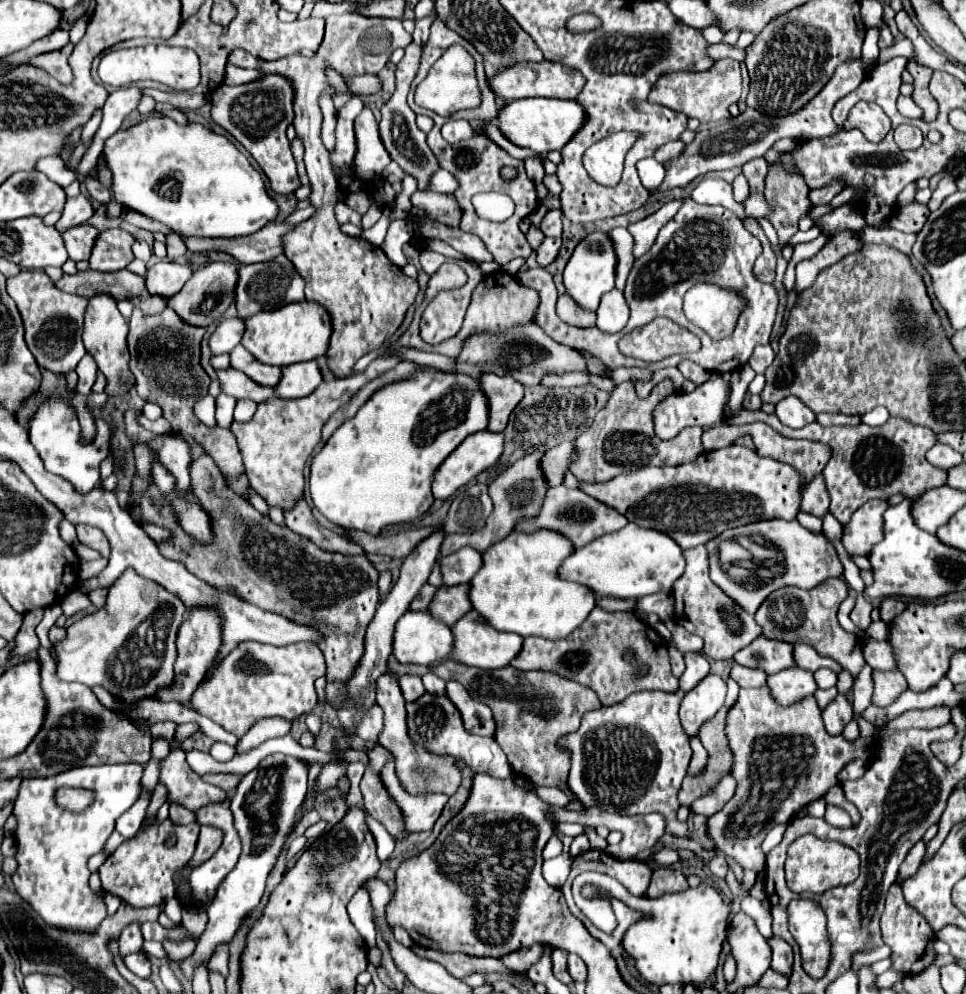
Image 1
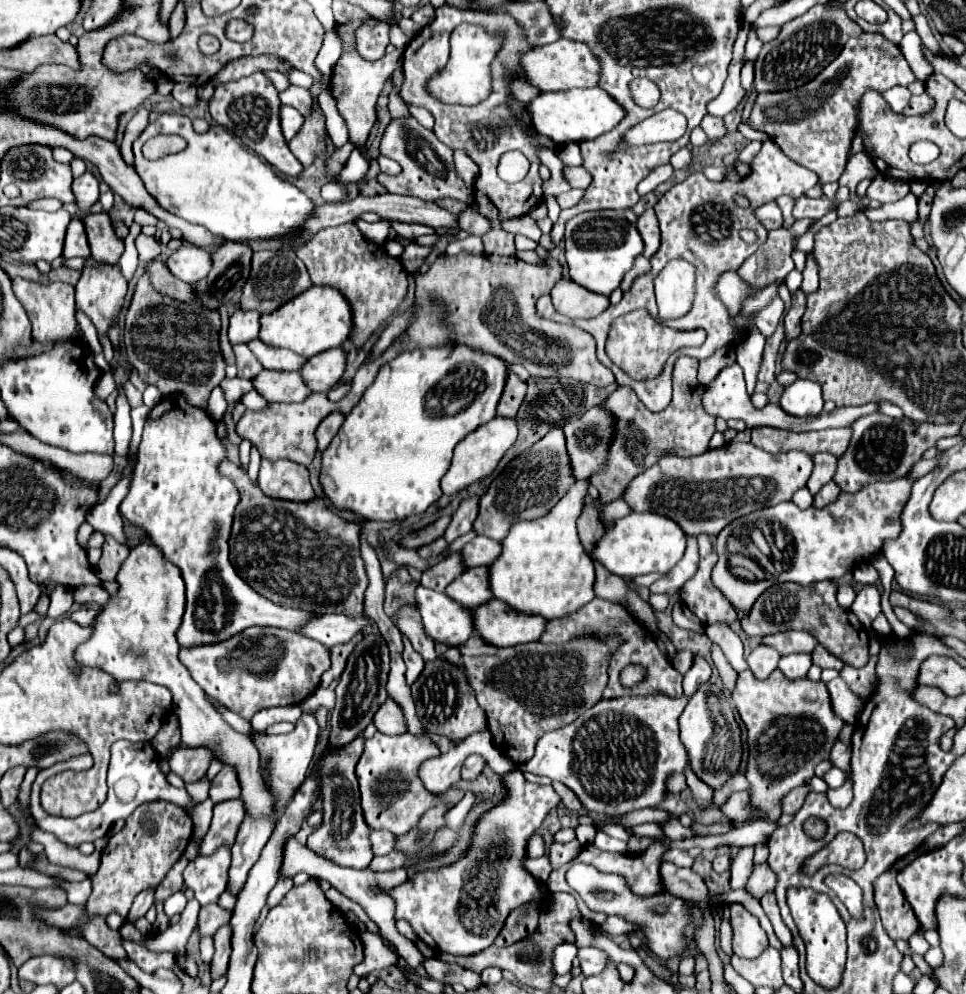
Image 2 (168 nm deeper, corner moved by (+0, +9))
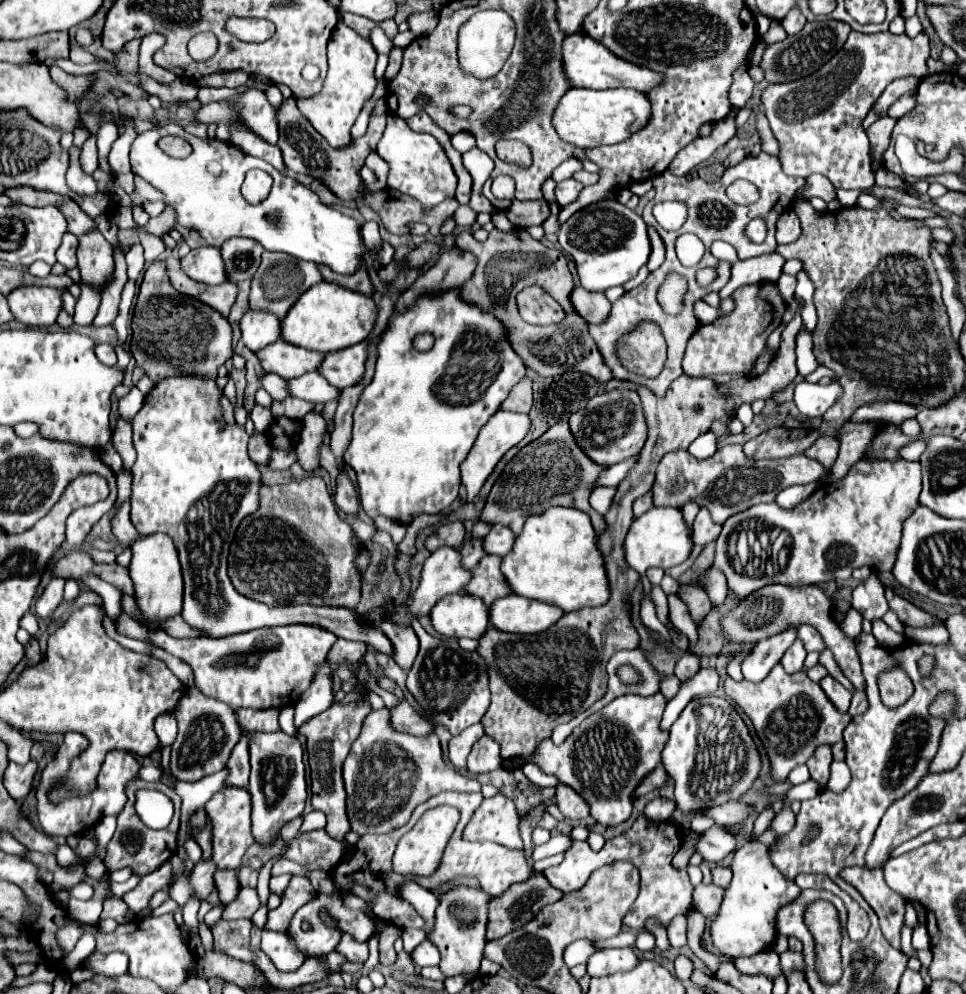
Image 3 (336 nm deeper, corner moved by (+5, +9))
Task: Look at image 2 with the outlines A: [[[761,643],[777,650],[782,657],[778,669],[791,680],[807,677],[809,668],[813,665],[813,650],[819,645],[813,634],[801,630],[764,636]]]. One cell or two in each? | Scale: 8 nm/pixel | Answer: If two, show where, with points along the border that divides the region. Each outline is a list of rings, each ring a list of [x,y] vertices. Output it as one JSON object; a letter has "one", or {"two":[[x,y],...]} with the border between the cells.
{"A":{"two":[[811,653],[793,652],[781,656]]}}

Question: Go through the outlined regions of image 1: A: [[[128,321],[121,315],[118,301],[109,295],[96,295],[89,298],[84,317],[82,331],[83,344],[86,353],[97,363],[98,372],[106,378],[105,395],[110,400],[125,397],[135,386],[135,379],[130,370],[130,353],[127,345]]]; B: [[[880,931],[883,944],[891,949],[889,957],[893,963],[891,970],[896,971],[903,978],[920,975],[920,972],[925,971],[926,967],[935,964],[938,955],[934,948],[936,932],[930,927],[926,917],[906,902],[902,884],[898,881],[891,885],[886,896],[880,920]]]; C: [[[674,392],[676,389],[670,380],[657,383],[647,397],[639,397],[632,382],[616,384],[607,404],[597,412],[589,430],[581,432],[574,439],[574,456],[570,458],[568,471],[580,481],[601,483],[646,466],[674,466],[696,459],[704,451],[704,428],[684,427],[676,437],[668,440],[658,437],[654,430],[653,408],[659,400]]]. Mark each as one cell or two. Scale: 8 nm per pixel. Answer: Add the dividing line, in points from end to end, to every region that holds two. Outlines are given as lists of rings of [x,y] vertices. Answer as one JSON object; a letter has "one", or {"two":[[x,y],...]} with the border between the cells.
{"A":"one","B":"one","C":"one"}

